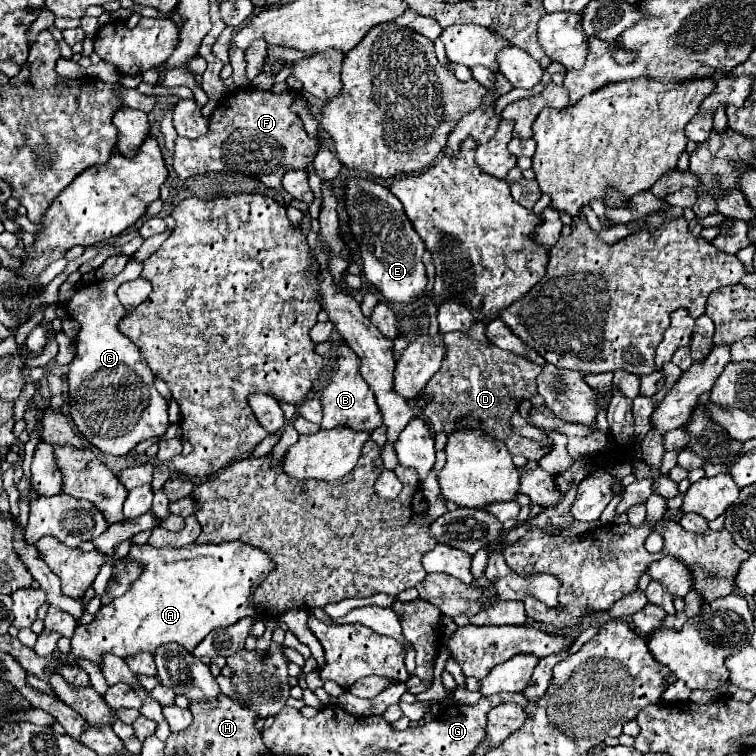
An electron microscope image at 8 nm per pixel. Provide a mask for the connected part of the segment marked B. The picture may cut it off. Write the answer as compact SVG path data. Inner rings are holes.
M341 340L339 346L339 354L337 354L337 362L333 368L333 376L327 384L327 388L321 394L321 406L323 406L323 422L321 428L333 428L335 424L345 424L353 430L365 430L365 432L373 432L377 426L383 424L383 416L381 410L375 402L375 394L369 388L369 384L363 380L361 372L359 372L361 360L359 356Z

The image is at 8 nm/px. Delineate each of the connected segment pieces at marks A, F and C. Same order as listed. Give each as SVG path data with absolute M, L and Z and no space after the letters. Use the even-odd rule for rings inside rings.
M239 540L223 542L223 544L189 544L183 548L153 548L149 544L135 544L131 546L131 558L141 560L145 564L145 572L141 578L131 586L131 590L119 598L115 598L111 604L101 606L95 620L87 626L77 626L75 636L71 638L73 654L63 656L61 652L55 652L63 662L75 664L75 656L89 658L97 666L101 666L103 654L115 654L119 658L125 658L133 652L155 652L157 646L167 642L177 642L185 646L189 652L213 630L213 628L227 628L235 624L241 618L257 616L257 606L253 602L253 590L255 584L259 584L265 576L269 576L275 568L271 556L255 546L243 544Z
M253 86L233 90L227 94L209 116L209 132L195 140L177 138L173 170L177 178L187 180L197 174L207 172L243 172L247 176L257 176L265 186L281 186L281 176L289 166L307 168L319 146L325 142L319 136L309 138L303 130L299 116L291 110L295 96L303 92L265 92Z
M129 260L125 270L111 280L95 280L75 290L67 302L67 312L81 324L77 336L77 354L69 364L69 412L83 434L95 448L107 454L127 454L139 442L161 436L169 428L167 400L153 386L153 372L139 352L139 346L123 336L117 322L125 316L125 308L117 300L117 288L123 280L141 276L143 264Z

